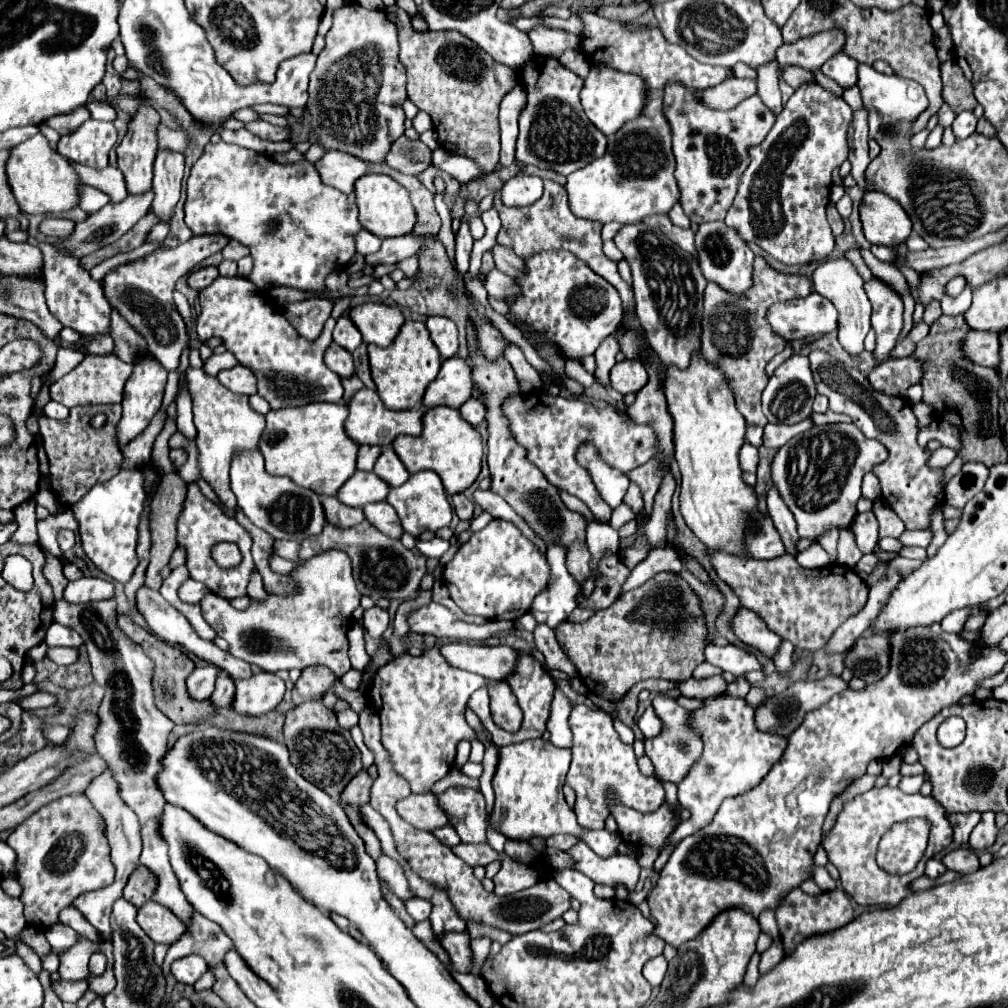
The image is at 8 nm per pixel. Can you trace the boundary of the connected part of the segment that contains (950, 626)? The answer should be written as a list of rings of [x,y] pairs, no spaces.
[[[960,610],[960,612],[956,612],[956,614],[948,614],[942,622],[940,622],[940,626],[942,626],[942,630],[944,632],[962,632],[962,628],[964,628],[964,622],[966,622],[966,618],[970,616],[970,610]]]

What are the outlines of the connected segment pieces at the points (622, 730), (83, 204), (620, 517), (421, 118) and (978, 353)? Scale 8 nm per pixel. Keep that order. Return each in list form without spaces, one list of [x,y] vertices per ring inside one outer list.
[[[613,716],[615,730],[619,733],[620,738],[626,744],[633,745],[635,736],[632,729],[625,725],[618,717]]]
[[[80,186],[80,196],[78,196],[78,206],[84,210],[84,212],[88,212],[88,214],[92,214],[92,212],[98,212],[104,204],[108,204],[110,202],[110,196],[108,194],[104,194],[104,192],[100,192],[100,190],[96,190],[96,188],[92,188],[92,186]]]
[[[620,504],[618,508],[612,510],[612,518],[610,518],[610,526],[612,528],[620,528],[622,524],[626,524],[628,520],[634,520],[634,512],[626,506],[626,504]]]
[[[418,112],[418,114],[414,116],[414,120],[412,120],[412,126],[414,126],[414,130],[416,130],[418,134],[422,134],[422,132],[426,132],[426,130],[430,130],[430,128],[432,128],[432,122],[430,122],[428,114]]]
[[[972,330],[968,340],[964,340],[964,352],[966,350],[968,358],[980,366],[1000,364],[1000,340],[996,332]]]

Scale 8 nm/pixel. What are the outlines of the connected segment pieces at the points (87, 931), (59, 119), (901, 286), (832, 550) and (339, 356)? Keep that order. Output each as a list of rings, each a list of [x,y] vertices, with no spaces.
[[[72,904],[66,906],[66,908],[60,912],[60,922],[68,924],[68,926],[74,928],[76,932],[80,932],[82,936],[86,936],[86,938],[90,938],[90,940],[102,944],[102,936],[100,936],[100,934],[96,932],[96,928],[84,918],[84,914],[82,914],[78,908],[74,908]]]
[[[80,106],[76,112],[70,112],[70,114],[62,114],[62,116],[52,116],[52,120],[48,120],[46,124],[56,128],[56,132],[60,136],[66,136],[70,132],[74,132],[76,128],[80,128],[86,120],[90,118],[90,112],[86,106]]]
[[[861,249],[860,253],[866,265],[870,268],[873,276],[880,278],[887,284],[890,284],[890,286],[892,286],[902,297],[904,304],[904,325],[900,338],[898,338],[898,342],[902,342],[902,340],[906,338],[908,332],[912,329],[912,315],[915,307],[915,301],[909,291],[908,283],[900,270],[898,270],[892,264],[881,262],[875,256],[873,256],[870,250]]]
[[[833,529],[831,531],[825,532],[818,538],[818,543],[830,554],[832,560],[831,564],[837,563],[837,542],[839,533],[837,530]]]
[[[332,342],[330,348],[324,352],[324,362],[330,370],[334,370],[340,376],[352,376],[354,374],[352,354],[348,350],[340,348],[336,342]]]

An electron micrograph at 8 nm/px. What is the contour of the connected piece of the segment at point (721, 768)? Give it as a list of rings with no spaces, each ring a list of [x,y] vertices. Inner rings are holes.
[[[718,694],[702,698],[702,706],[690,712],[692,728],[700,734],[704,742],[704,752],[694,762],[688,776],[678,784],[678,800],[684,806],[692,800],[696,800],[698,804],[700,800],[706,800],[706,822],[714,818],[722,800],[730,796],[740,796],[758,786],[788,744],[784,736],[760,732],[756,728],[756,710],[758,706],[750,706],[746,698]],[[720,718],[726,718],[726,722],[720,722]]]

